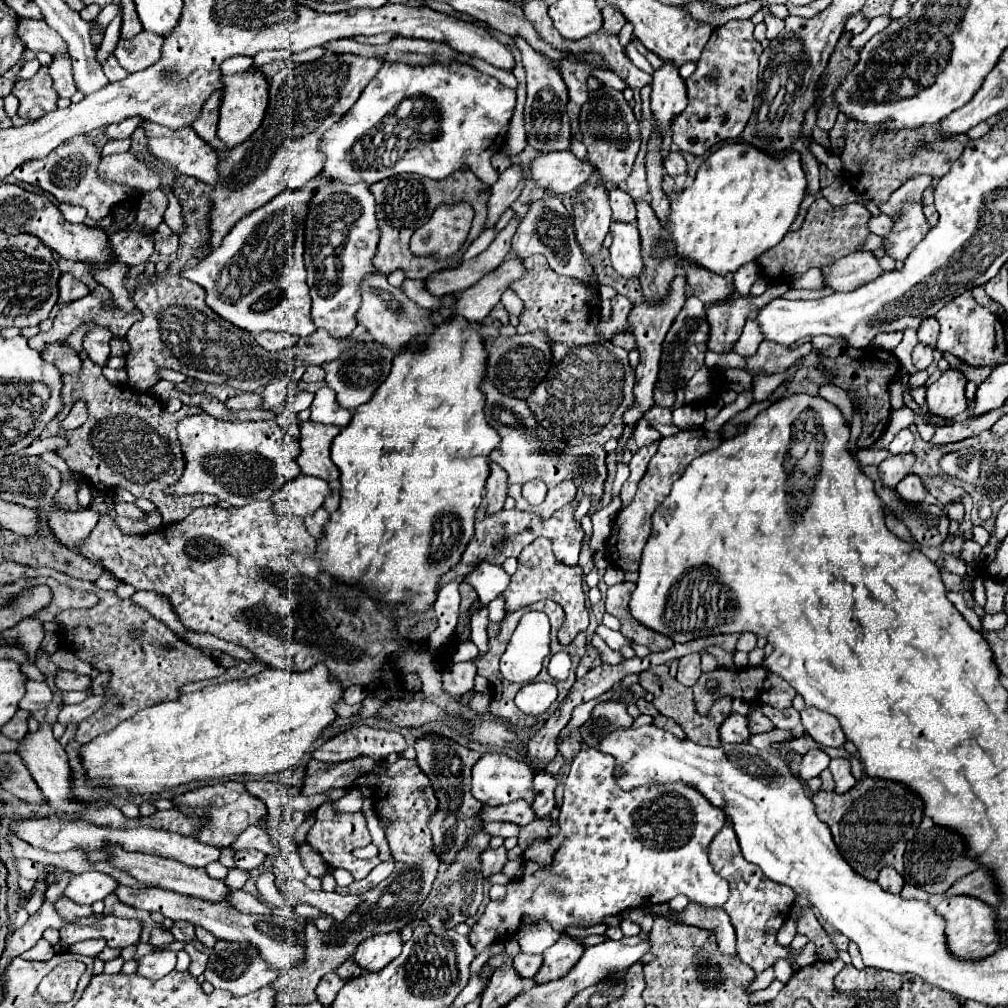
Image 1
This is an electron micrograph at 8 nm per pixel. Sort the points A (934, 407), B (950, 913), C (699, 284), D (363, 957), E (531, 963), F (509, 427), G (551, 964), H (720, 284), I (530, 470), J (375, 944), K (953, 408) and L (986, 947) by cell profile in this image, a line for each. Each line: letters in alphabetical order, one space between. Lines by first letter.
A K
B L
C H
D J
E
F I
G

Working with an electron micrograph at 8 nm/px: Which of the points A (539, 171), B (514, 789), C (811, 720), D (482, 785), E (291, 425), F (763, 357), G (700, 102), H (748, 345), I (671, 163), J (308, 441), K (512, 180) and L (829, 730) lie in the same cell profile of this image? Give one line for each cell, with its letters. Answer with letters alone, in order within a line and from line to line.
A
B D
C L
E
F
G
H
I
J
K

